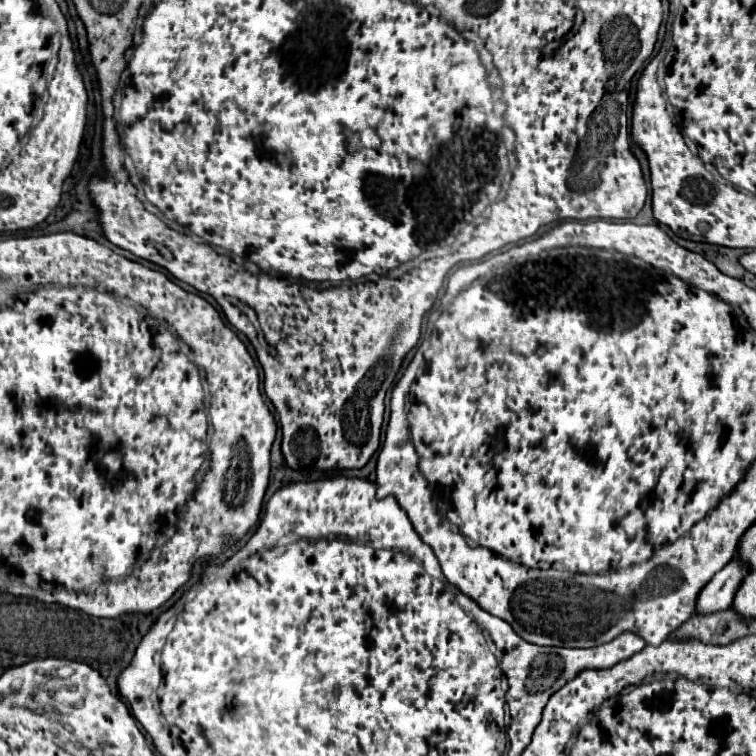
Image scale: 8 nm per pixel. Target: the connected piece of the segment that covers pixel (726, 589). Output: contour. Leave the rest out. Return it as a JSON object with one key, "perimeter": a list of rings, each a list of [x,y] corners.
{"perimeter":[[[732,560],[728,566],[724,566],[700,592],[696,602],[698,614],[710,614],[716,610],[726,610],[732,606],[736,590],[740,588],[740,582],[748,574],[748,564],[742,560]]]}

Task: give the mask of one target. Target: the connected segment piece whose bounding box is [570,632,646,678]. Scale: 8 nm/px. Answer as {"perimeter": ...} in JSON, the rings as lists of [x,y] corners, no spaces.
{"perimeter":[[[624,632],[612,642],[594,646],[594,648],[570,648],[570,678],[574,678],[584,668],[610,668],[620,660],[626,660],[640,652],[646,642],[632,632]]]}

